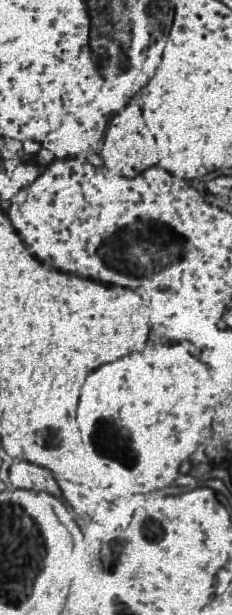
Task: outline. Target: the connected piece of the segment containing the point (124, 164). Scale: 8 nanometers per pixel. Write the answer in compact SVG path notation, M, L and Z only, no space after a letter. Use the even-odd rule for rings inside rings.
M129 102L129 104L125 104L123 110L113 114L109 128L105 132L105 138L103 138L101 156L109 170L117 170L129 178L141 174L149 166L159 166L159 150L157 150L155 136L151 134L151 128L145 126L145 122L141 118L141 108L137 102Z

